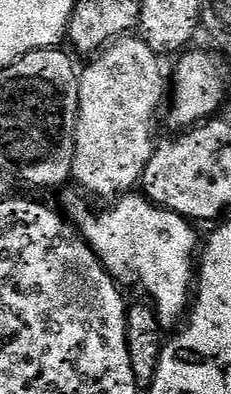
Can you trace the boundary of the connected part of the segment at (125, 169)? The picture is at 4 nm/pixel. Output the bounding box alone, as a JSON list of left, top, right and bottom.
[72,34,168,202]

